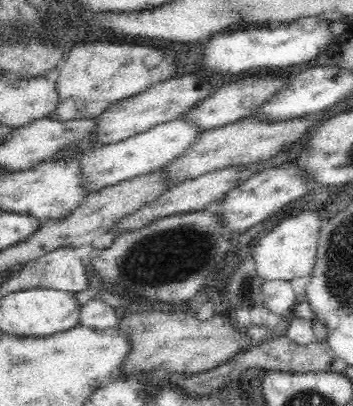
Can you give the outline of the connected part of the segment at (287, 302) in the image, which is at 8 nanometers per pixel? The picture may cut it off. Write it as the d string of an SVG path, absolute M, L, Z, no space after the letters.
M264 281L262 285L263 305L273 315L274 320L286 313L292 313L293 305L297 303L296 293L287 281Z

